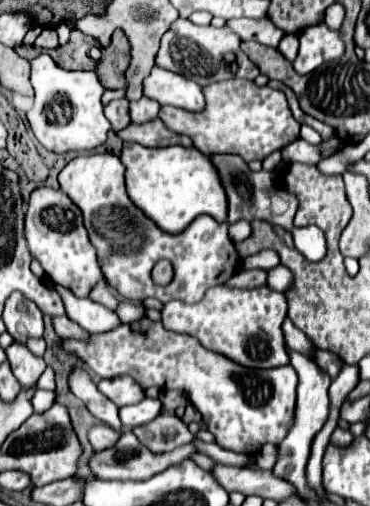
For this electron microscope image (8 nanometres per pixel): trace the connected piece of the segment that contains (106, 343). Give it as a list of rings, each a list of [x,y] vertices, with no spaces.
[[[143,318],[141,322],[133,324],[121,324],[119,328],[95,334],[89,342],[63,342],[65,350],[75,352],[81,360],[87,362],[87,366],[101,378],[115,378],[121,374],[131,376],[135,382],[141,382],[143,388],[159,386],[159,389],[183,390],[189,394],[189,400],[195,404],[195,408],[201,412],[205,426],[215,436],[215,442],[221,448],[233,450],[233,452],[245,452],[245,454],[257,454],[263,444],[279,444],[289,428],[293,426],[293,414],[296,406],[296,388],[298,384],[297,372],[287,364],[281,368],[271,370],[251,370],[245,366],[235,364],[233,360],[205,350],[199,342],[195,342],[193,336],[169,332],[163,328],[161,322],[153,322],[149,318]]]

